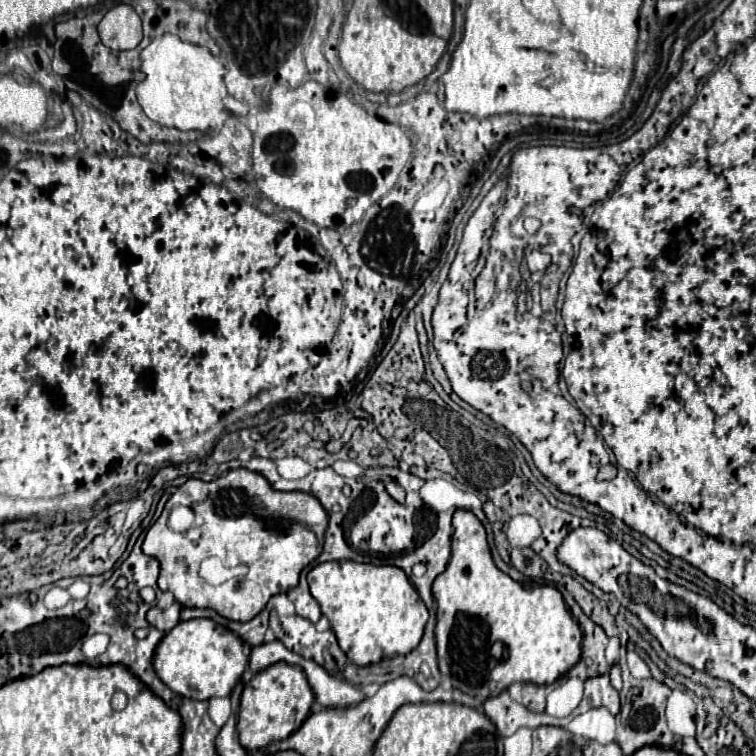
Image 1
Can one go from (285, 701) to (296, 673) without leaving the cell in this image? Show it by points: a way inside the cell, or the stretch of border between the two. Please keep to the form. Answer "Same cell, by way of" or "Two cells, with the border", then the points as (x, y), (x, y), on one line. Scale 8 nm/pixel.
Same cell, by way of (286, 693), (288, 676)

